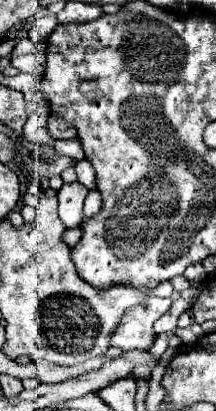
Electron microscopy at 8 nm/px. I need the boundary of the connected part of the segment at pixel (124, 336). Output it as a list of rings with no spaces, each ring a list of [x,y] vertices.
[[[147,296],[143,305],[130,308],[122,316],[110,344],[124,350],[148,350],[154,336],[152,324],[168,312],[171,304],[169,298]]]

